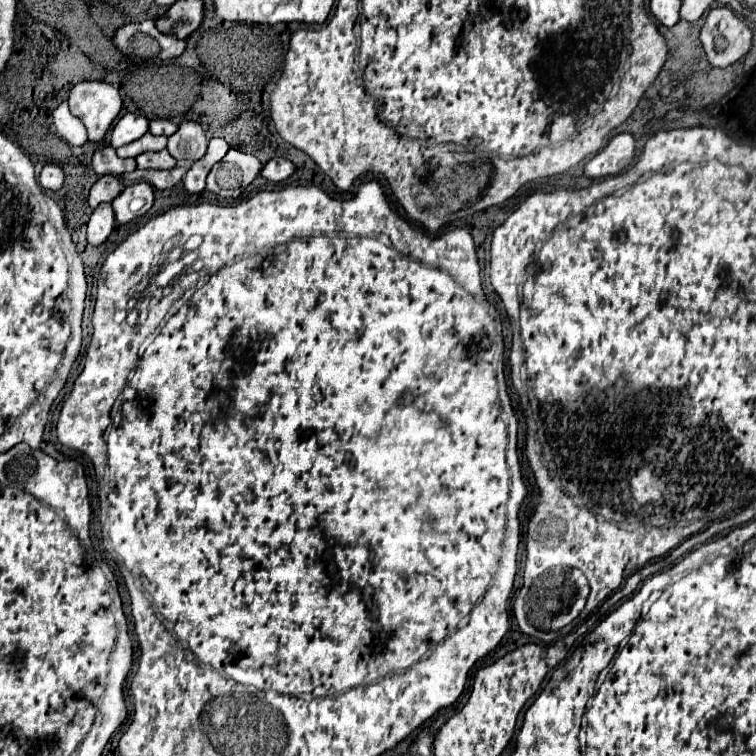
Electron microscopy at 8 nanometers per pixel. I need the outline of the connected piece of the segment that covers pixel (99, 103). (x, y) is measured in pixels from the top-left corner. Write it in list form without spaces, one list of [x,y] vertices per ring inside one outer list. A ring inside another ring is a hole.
[[[81,81],[69,93],[69,109],[87,127],[89,141],[97,143],[121,111],[121,95],[105,81]]]

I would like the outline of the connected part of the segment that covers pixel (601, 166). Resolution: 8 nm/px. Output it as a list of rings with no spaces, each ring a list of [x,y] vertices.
[[[617,133],[607,141],[607,145],[601,151],[597,151],[585,163],[585,177],[599,179],[607,175],[617,175],[631,165],[633,155],[635,155],[633,137],[629,133]]]

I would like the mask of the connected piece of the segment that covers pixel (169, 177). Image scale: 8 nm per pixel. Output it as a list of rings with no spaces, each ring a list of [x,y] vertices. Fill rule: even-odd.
[[[177,165],[173,169],[135,169],[133,173],[125,173],[121,179],[125,183],[137,183],[137,181],[147,181],[157,189],[167,189],[173,187],[175,183],[181,181],[181,177],[187,173],[187,165]]]

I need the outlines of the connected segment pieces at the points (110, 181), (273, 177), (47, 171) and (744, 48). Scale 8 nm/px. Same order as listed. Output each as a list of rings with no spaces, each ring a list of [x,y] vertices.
[[[113,175],[99,177],[93,183],[91,191],[89,191],[89,205],[91,205],[91,209],[95,209],[99,203],[113,201],[123,189],[125,189],[125,185],[117,177],[113,177]]]
[[[275,157],[275,159],[269,159],[263,169],[261,169],[261,175],[269,181],[283,181],[287,179],[291,173],[295,171],[295,165],[283,157]]]
[[[47,163],[47,165],[41,169],[39,183],[41,183],[43,189],[57,191],[57,189],[63,185],[63,171],[61,171],[61,167],[55,165],[55,163]]]
[[[715,7],[701,29],[701,43],[711,65],[727,67],[751,49],[751,29],[729,7]]]

